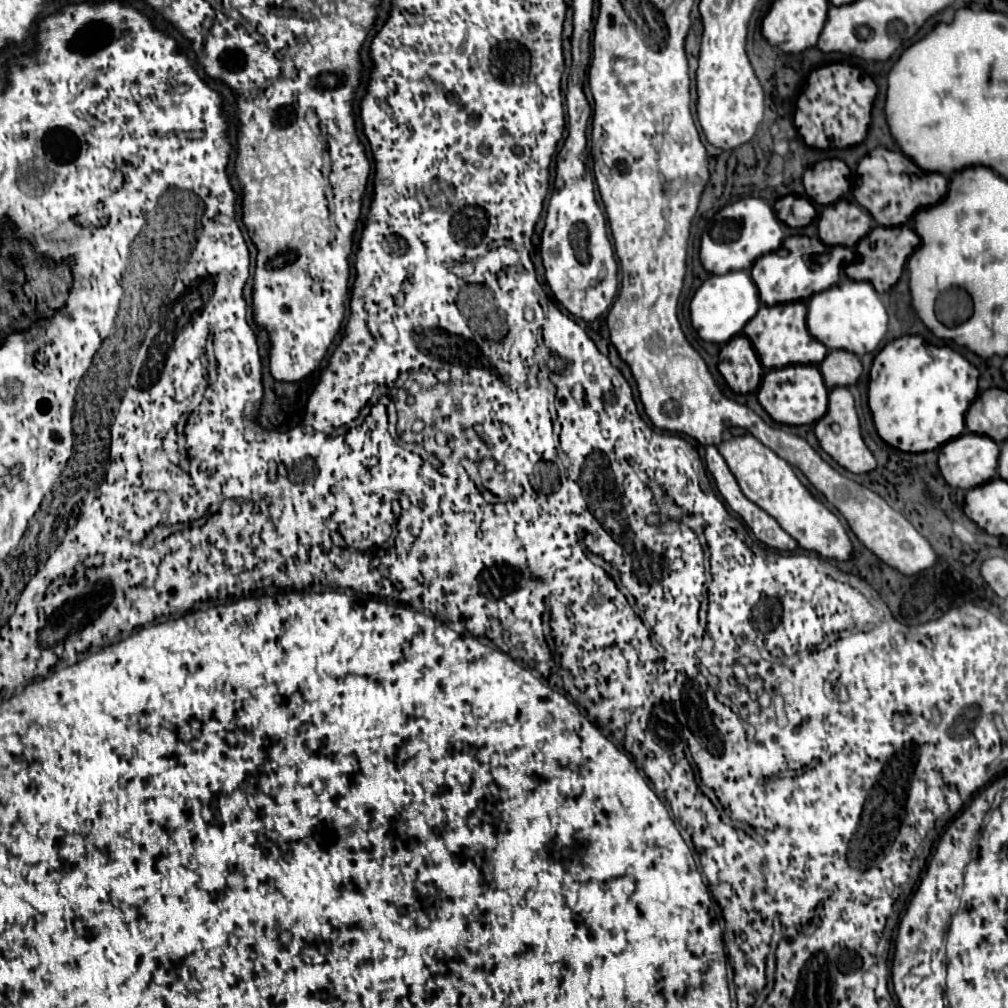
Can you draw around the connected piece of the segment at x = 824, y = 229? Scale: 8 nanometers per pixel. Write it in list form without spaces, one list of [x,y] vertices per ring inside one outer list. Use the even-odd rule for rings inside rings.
[[[840,199],[834,205],[822,207],[818,217],[818,235],[826,245],[844,245],[854,249],[854,245],[858,245],[858,241],[870,231],[870,227],[872,227],[870,213],[866,213],[866,209],[862,209],[854,201],[846,201],[846,199]]]

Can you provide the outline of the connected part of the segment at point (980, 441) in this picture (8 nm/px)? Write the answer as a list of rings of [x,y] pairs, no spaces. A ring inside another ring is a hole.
[[[964,433],[952,441],[948,441],[938,455],[938,467],[942,477],[948,485],[960,487],[960,489],[972,489],[974,485],[986,483],[996,475],[996,463],[998,463],[998,445],[986,437],[976,433]]]

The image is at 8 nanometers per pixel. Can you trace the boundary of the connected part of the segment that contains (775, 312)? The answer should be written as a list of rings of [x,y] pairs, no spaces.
[[[794,301],[786,305],[762,305],[762,309],[758,309],[758,313],[746,323],[744,333],[766,369],[780,369],[786,365],[818,365],[828,353],[828,349],[806,329],[804,301]]]

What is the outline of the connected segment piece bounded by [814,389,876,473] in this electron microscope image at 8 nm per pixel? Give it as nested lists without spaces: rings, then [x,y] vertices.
[[[832,389],[828,395],[828,411],[822,419],[816,421],[814,425],[814,435],[820,443],[820,447],[844,469],[850,473],[868,473],[876,467],[874,455],[870,449],[864,445],[864,439],[860,435],[860,423],[858,415],[854,409],[854,397],[850,395],[848,389]]]

